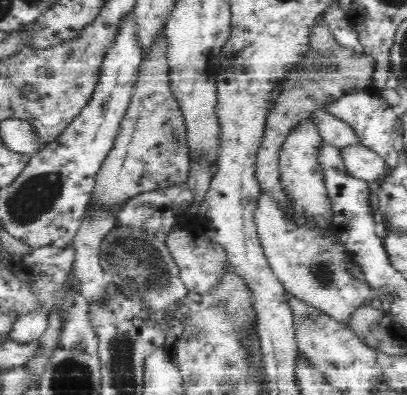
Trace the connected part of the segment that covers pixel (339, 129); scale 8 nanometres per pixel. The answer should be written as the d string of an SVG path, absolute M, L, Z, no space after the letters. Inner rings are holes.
M319 109L313 113L312 119L317 122L321 136L331 147L342 150L353 146L363 146L361 135L347 121L330 116L325 110Z

